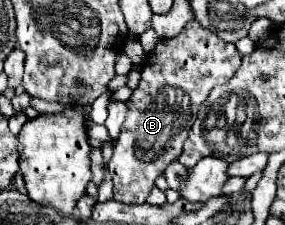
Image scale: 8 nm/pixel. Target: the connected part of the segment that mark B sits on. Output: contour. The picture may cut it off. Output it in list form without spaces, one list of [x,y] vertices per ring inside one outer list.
[[[189,21],[177,37],[157,43],[143,65],[137,89],[127,101],[129,113],[113,145],[113,157],[107,167],[113,177],[113,199],[127,205],[145,203],[155,179],[181,155],[201,103],[209,97],[213,87],[225,85],[239,65],[241,55],[237,47],[217,39],[207,45],[207,29],[201,29],[195,21]]]

